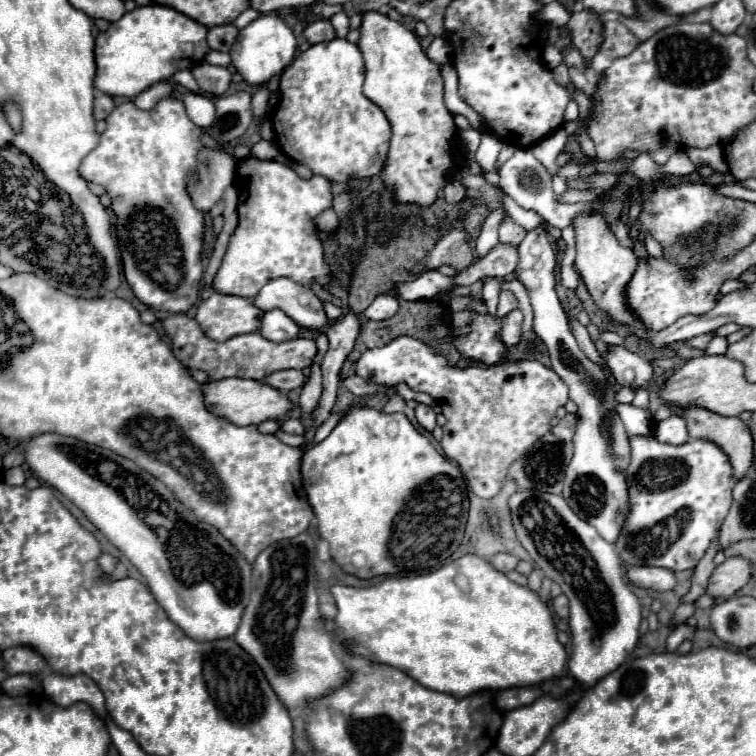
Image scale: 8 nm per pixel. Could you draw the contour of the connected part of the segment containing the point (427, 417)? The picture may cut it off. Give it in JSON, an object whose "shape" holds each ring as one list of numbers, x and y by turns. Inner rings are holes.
{"shape":[[419,405,417,409,415,409,415,415,417,415,417,421,419,421,419,425,423,427,423,429,427,429,427,431,433,431,435,429,435,411,433,411,433,407,429,407,429,405]]}

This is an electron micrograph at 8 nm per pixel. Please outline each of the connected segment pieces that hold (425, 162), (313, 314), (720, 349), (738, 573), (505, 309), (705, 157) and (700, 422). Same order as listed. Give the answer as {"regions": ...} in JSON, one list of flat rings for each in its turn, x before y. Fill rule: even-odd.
{"regions":[[[367,11,361,17,359,25,359,41,357,47,365,59,365,85,363,95,381,107,385,117,391,123,391,149,387,157,387,165,381,173,385,187,395,195,401,203,419,203,423,207,431,205,437,197,437,189,441,189,451,173,457,171,453,149,453,135,457,143,457,127,453,123,453,115,447,111,443,103,443,79,439,67,427,59,417,37,405,29,399,21,389,19,379,11]],[[289,277,271,279,253,299,253,305,261,311,271,311,277,307,297,325,311,331,321,331,329,323,319,297,309,287,295,283]],[[713,337,709,345,703,349,703,355,723,355,727,351,727,339,725,337]],[[729,557,709,577,709,585,705,589,707,595,713,599,727,599,735,595,751,577,753,565,741,557]],[[501,291,499,293,499,307,497,307,497,315,503,317,507,313,511,313,513,309,518,308,518,300,510,291]],[[711,145,707,149,685,149,685,153,687,153,687,157,693,161,693,165,697,169,711,167,717,173,727,173,729,171,729,165,725,161,721,145]],[[685,409,685,421,687,421,691,439,709,439,711,443,717,443,717,447,721,447,725,455,729,455,735,481,745,477,745,471,753,463,753,439,751,439,749,427,739,417,723,417,707,409]]]}

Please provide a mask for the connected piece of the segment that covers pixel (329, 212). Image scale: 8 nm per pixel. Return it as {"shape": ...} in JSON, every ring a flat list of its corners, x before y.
{"shape":[[325,209,321,215,317,215,313,219,313,225,319,227,319,231,323,231,323,233,333,231,337,227,337,223,339,223,339,219,337,219,337,213,333,209]]}

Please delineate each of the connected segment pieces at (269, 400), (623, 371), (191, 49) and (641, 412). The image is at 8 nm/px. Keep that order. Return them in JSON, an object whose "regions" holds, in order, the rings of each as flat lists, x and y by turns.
{"regions":[[[229,377,229,379,219,379,219,381,209,379,205,385,201,385,201,389,203,389,207,411,211,411,217,417,229,419,233,425,239,425,239,427,259,425,261,421,277,419,291,409,291,401,287,399,287,395,253,379,241,379,241,377]],[[609,345,607,363,609,363,611,373,617,379,617,383,631,387,631,389,647,387,653,377,651,363,645,357,633,353,621,345]],[[165,5,135,7,97,35,93,53,97,65,97,75,93,79,95,89,111,97,135,97,179,69,201,65,209,53,207,27]],[[617,405,617,413,625,423,629,437,653,435,653,415,649,413,649,409,641,409,635,405]]]}

